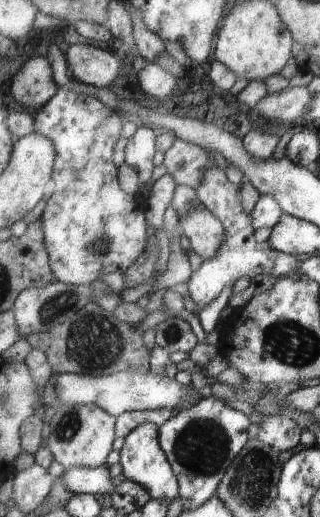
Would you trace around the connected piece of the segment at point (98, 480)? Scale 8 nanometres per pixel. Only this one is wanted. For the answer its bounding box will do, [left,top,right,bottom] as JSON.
[61,467,117,494]

